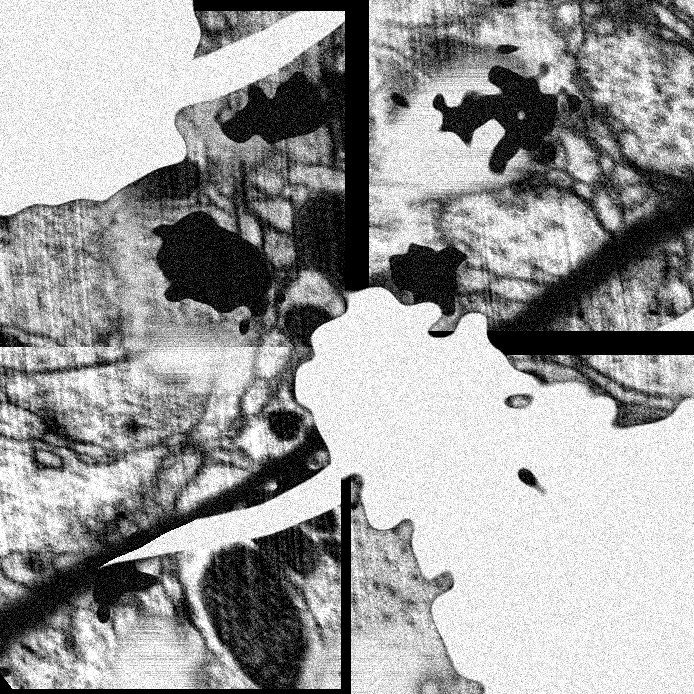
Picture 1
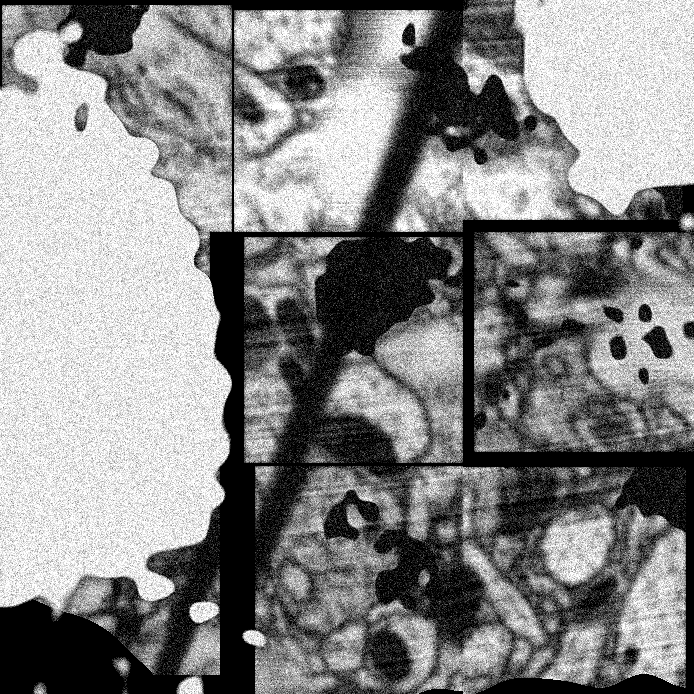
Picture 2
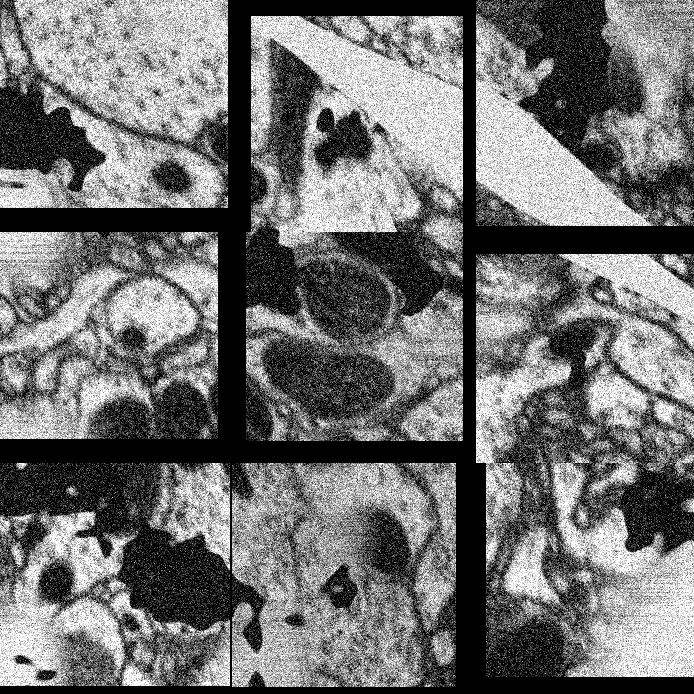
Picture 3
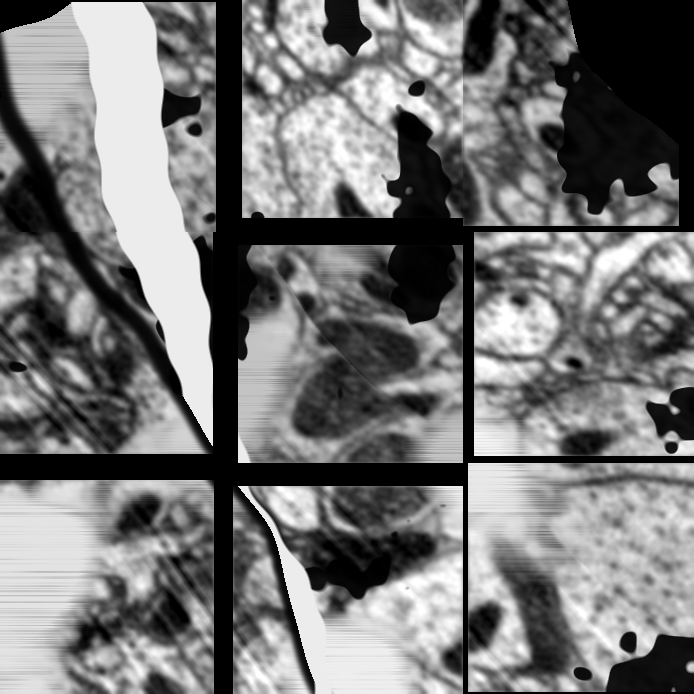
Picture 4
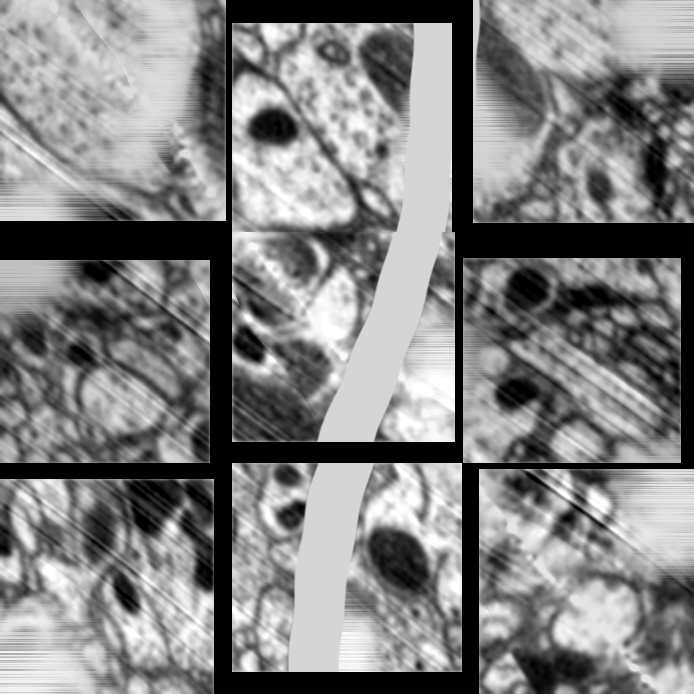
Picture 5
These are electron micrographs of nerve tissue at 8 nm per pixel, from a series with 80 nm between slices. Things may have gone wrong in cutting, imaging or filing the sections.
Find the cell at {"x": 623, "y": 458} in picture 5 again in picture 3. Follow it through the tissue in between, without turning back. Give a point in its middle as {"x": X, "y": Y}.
{"x": 671, "y": 415}

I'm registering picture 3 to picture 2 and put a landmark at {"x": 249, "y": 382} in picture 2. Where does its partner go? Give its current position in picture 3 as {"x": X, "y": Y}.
{"x": 196, "y": 481}

